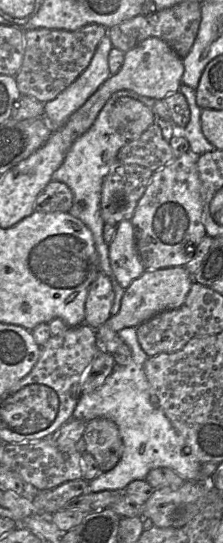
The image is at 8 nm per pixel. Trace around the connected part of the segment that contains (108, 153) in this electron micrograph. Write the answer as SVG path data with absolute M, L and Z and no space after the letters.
M119 90L113 93L99 112L93 125L72 144L62 165L53 173L52 181L65 183L73 193L73 206L68 211L80 219L92 232L100 261L100 272L115 279L109 260L109 245L104 241L103 229L105 222L101 217L101 191L103 179L112 164L117 160L118 151L128 142L110 125L110 111L117 99L131 97L153 110L156 99L137 94L132 90Z

